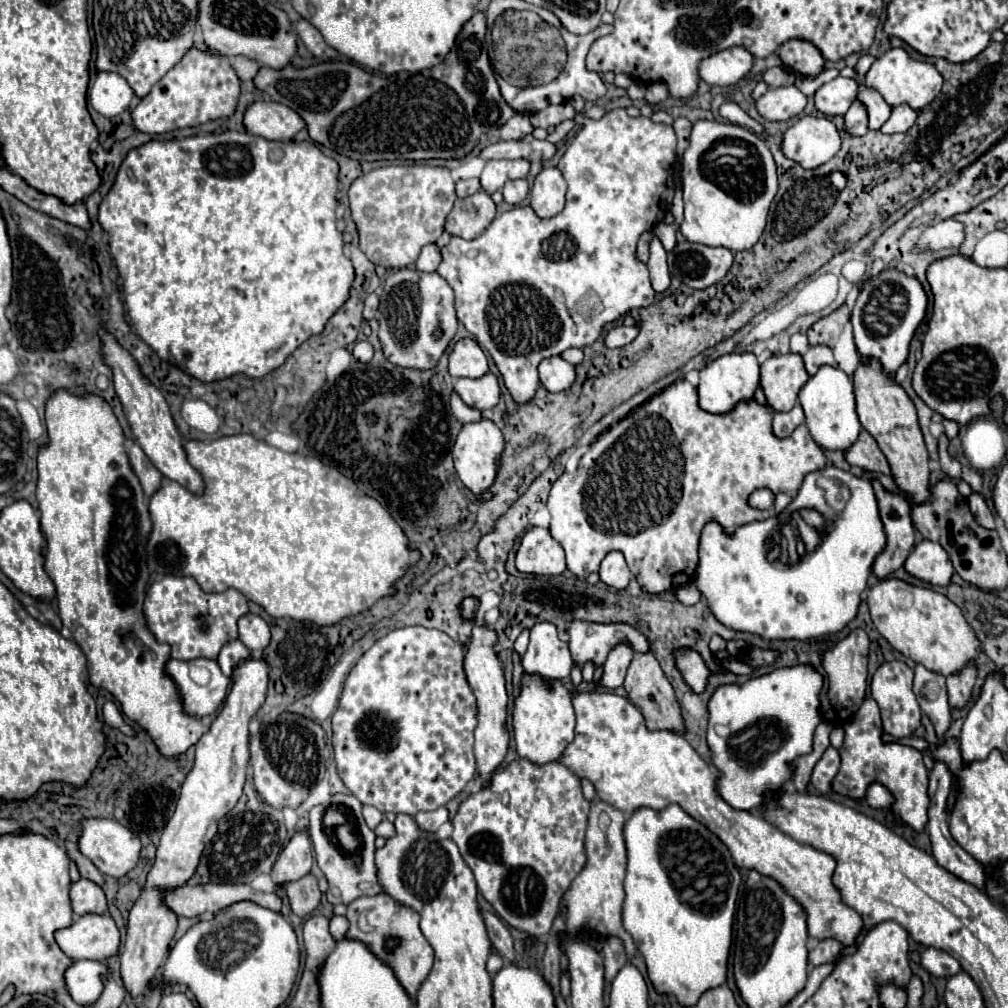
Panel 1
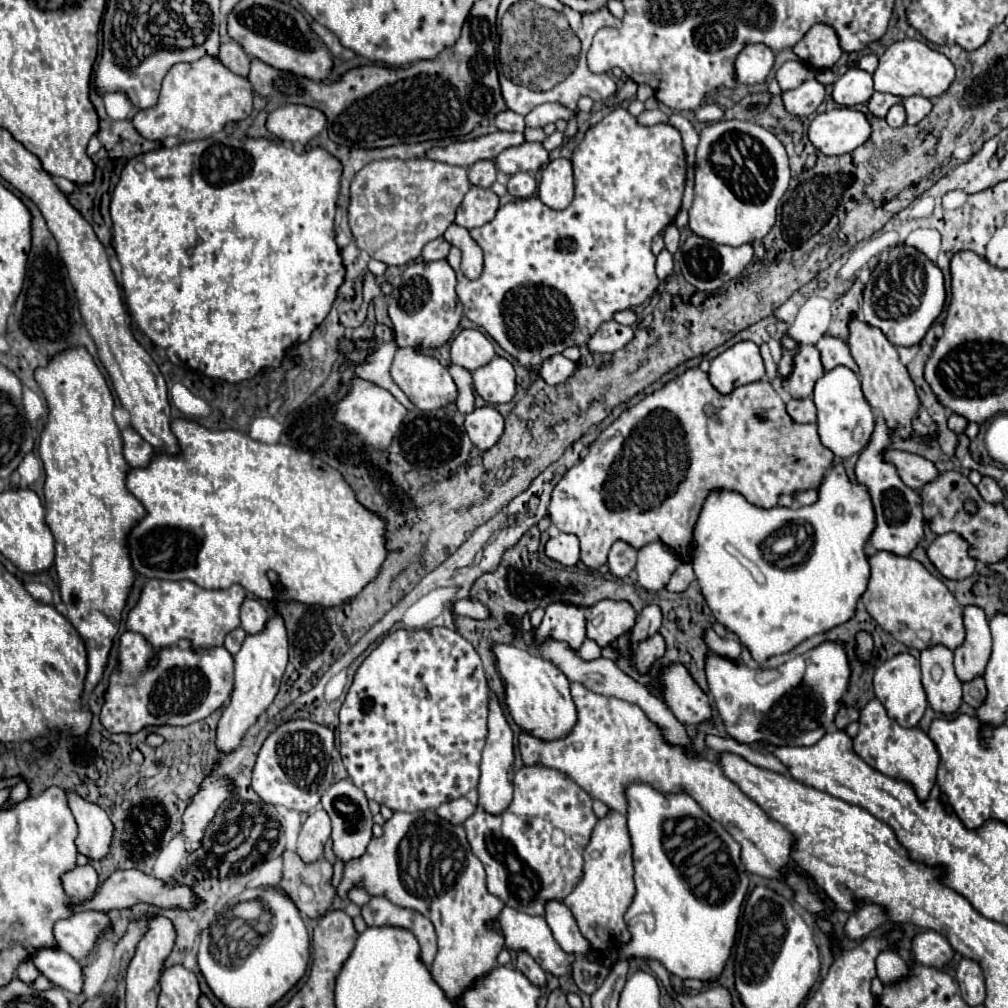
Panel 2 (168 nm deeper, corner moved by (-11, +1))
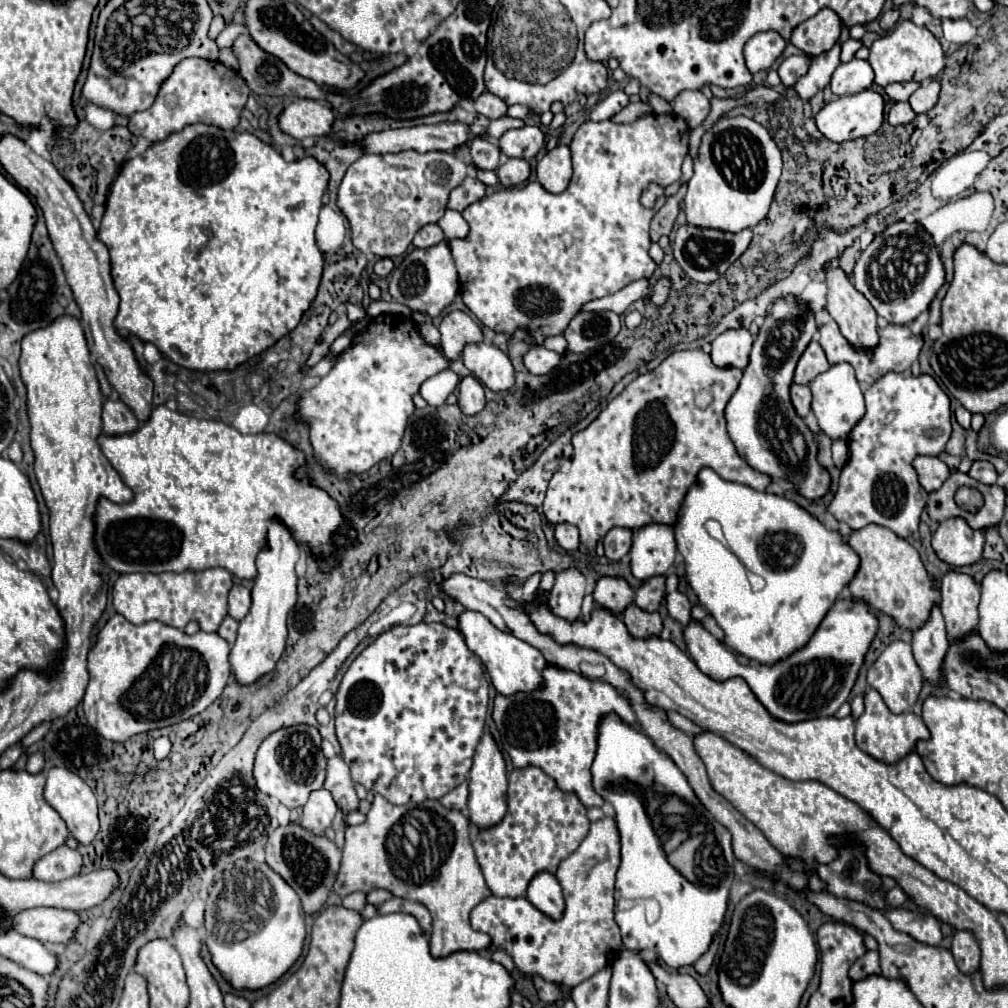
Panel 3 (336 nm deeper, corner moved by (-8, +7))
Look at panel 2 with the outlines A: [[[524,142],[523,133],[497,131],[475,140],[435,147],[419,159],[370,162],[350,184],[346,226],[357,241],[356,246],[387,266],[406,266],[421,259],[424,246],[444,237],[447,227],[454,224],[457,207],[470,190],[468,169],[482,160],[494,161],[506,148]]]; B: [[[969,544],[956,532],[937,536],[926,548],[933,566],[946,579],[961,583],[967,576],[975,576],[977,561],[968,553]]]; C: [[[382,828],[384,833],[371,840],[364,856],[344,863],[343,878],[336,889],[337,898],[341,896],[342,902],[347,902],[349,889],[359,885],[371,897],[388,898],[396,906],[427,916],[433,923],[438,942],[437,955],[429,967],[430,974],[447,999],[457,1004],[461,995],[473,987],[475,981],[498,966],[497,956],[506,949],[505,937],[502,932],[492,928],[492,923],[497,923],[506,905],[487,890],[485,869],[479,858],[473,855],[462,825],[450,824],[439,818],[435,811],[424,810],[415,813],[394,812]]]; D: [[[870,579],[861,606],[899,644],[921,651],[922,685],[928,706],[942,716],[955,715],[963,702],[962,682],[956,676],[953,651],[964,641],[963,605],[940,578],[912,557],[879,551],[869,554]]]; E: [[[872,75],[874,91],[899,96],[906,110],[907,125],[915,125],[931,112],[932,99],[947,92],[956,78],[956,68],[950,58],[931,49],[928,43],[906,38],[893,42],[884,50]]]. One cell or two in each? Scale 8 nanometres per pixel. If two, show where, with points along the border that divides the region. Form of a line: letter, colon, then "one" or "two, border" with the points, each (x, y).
A: two, border (425, 156), (432, 160), (461, 165), (467, 169)
B: one
C: one
D: two, border (921, 651), (938, 644), (944, 645), (952, 651)
E: two, border (902, 99), (909, 95), (922, 95), (931, 99)

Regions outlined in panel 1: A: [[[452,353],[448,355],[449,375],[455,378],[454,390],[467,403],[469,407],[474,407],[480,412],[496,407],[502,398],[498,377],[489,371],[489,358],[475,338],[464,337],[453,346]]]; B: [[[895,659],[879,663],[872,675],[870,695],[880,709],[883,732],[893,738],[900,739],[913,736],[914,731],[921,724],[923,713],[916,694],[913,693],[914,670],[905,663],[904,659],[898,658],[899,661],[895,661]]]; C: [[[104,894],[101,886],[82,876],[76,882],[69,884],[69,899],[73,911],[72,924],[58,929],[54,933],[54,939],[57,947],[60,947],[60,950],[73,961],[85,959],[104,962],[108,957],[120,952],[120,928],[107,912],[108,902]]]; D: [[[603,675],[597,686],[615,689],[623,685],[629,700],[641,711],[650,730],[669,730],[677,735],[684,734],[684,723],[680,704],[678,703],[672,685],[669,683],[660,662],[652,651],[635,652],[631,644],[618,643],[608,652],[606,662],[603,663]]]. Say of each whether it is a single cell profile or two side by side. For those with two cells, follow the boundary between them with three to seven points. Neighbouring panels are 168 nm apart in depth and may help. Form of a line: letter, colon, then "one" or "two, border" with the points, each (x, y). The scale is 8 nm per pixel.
A: two, border (489, 372), (476, 378), (458, 377), (456, 379)
B: one
C: two, border (107, 912), (97, 913), (89, 911), (73, 916)
D: two, border (635, 652), (628, 663), (623, 684)

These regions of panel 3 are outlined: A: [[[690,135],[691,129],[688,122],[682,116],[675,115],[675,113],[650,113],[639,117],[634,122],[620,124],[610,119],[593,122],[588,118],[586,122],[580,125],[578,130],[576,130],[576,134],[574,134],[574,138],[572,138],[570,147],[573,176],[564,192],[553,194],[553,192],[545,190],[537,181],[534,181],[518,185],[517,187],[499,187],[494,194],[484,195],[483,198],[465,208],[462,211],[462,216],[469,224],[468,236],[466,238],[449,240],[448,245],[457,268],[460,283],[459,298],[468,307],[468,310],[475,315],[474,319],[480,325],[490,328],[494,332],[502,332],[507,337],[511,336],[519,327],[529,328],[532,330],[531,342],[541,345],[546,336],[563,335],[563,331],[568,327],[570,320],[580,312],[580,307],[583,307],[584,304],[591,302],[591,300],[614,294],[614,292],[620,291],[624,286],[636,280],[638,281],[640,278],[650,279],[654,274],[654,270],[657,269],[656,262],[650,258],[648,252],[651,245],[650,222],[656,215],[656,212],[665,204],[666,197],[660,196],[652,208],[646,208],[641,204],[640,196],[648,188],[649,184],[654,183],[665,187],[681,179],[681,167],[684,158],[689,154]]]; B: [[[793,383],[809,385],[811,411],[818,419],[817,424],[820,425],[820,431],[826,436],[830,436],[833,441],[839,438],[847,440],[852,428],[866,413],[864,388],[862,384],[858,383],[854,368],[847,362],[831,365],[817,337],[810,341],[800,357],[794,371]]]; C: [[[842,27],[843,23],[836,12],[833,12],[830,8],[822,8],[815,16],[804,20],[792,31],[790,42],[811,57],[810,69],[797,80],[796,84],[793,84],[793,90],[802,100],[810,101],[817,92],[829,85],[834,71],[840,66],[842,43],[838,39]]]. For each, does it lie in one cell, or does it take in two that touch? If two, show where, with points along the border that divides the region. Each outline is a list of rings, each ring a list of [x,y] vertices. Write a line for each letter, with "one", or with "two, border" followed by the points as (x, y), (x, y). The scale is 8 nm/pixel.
A: one
B: two, border (830, 364), (820, 373), (809, 385)
C: two, border (837, 40), (832, 47), (811, 57)

